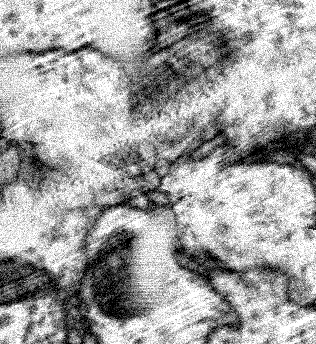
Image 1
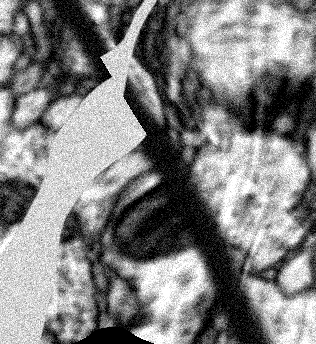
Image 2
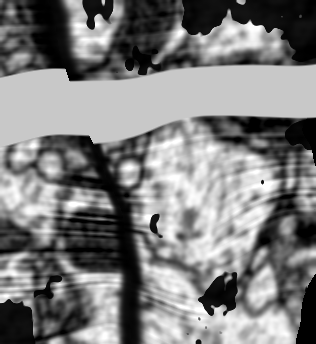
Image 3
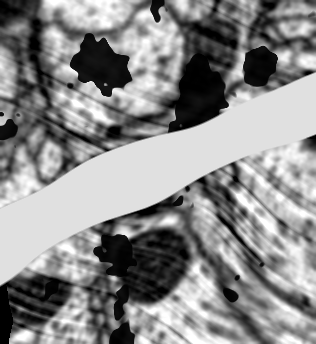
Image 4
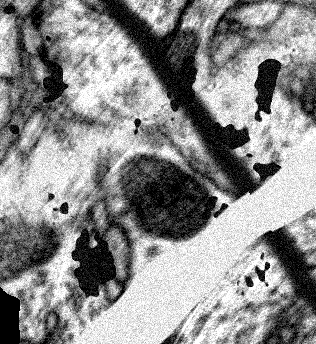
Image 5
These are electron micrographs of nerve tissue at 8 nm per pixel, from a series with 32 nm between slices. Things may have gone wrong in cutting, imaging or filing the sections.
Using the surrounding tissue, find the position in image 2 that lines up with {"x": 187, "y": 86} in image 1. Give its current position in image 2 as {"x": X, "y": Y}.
{"x": 164, "y": 13}

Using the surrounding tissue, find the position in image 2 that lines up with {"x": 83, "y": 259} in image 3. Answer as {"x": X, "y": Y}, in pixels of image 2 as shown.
{"x": 135, "y": 250}

